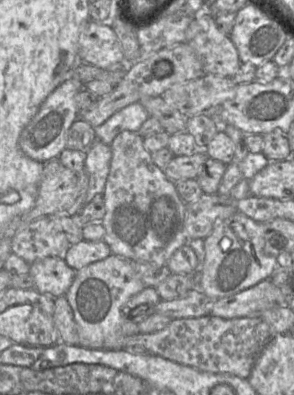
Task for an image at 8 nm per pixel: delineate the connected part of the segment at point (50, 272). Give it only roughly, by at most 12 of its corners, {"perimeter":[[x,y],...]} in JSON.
{"perimeter":[[63,257],[30,264],[40,293],[64,296],[76,271]]}

